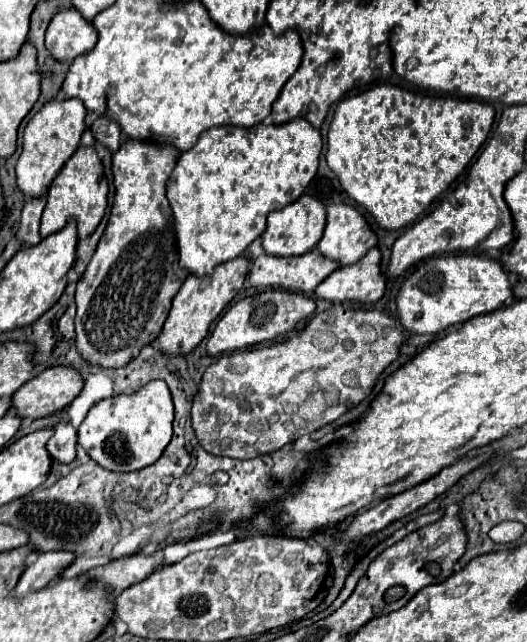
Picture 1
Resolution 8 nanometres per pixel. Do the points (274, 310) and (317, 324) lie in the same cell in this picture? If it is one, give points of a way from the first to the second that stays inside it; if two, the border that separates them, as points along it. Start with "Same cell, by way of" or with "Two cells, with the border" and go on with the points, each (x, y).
Two cells, with the border (301, 326), (315, 312)

